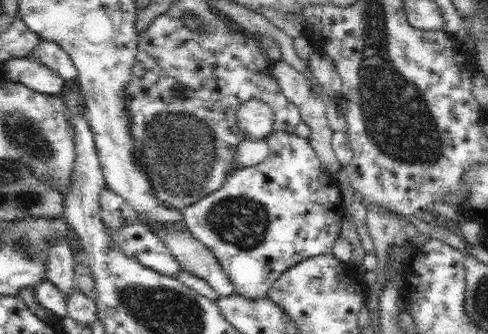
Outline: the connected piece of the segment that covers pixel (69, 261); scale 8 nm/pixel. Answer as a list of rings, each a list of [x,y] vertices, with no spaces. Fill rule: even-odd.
[[[64,237],[49,244],[46,266],[47,278],[56,285],[56,288],[60,289],[60,293],[66,299],[72,289],[76,289],[74,273],[77,263],[75,254],[70,249],[68,240]]]

